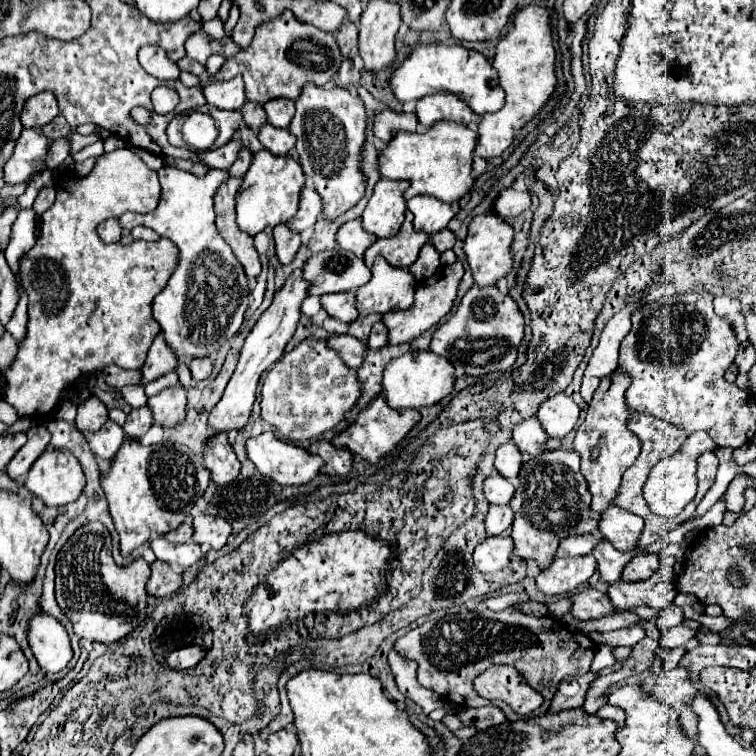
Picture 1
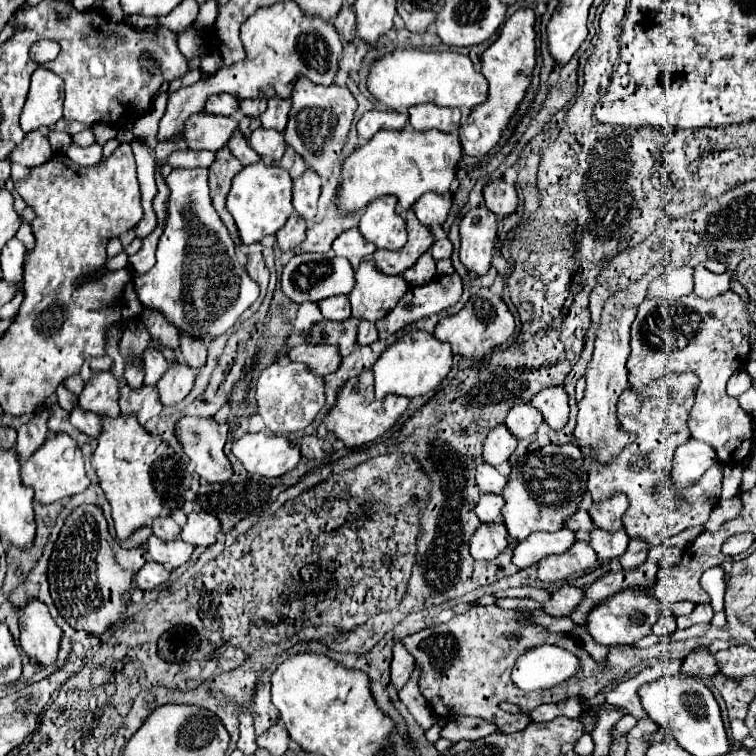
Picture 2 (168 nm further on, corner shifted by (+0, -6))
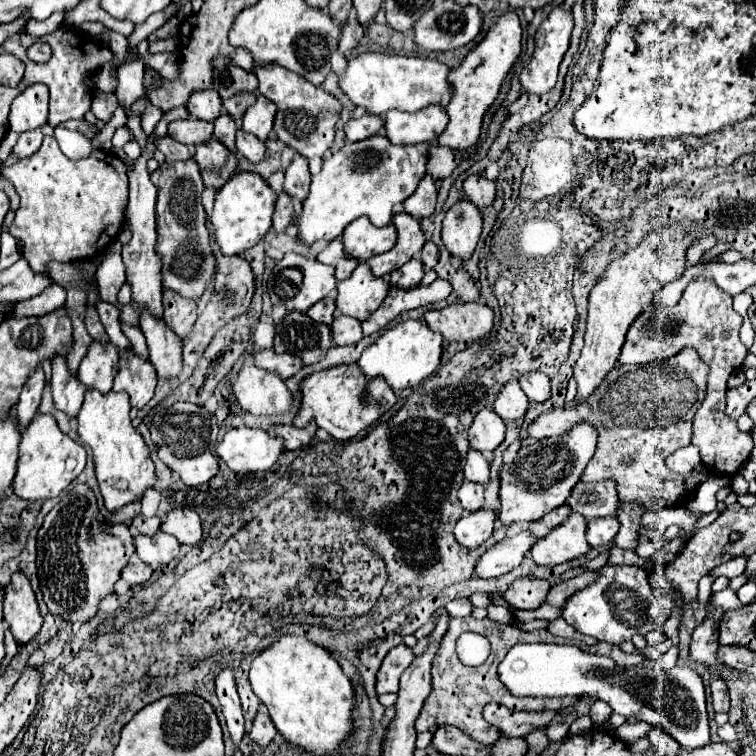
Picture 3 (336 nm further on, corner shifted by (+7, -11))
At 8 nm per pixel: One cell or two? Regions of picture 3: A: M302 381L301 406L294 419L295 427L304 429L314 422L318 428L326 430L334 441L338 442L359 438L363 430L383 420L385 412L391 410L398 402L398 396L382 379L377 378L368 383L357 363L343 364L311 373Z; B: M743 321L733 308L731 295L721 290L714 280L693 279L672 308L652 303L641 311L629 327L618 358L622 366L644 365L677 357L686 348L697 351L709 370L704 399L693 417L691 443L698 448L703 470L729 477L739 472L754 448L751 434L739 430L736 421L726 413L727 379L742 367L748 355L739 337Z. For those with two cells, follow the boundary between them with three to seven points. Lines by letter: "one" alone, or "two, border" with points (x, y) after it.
A: one
B: one

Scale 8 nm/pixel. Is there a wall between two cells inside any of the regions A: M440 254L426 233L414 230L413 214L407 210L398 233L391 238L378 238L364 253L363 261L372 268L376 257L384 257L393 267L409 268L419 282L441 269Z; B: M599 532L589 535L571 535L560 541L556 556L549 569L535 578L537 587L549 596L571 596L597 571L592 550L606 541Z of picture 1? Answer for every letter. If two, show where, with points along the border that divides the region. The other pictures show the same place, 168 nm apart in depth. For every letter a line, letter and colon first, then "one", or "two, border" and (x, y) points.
A: two, border (429, 241), (419, 250), (417, 259), (408, 267)
B: two, border (591, 554), (574, 556), (557, 558)

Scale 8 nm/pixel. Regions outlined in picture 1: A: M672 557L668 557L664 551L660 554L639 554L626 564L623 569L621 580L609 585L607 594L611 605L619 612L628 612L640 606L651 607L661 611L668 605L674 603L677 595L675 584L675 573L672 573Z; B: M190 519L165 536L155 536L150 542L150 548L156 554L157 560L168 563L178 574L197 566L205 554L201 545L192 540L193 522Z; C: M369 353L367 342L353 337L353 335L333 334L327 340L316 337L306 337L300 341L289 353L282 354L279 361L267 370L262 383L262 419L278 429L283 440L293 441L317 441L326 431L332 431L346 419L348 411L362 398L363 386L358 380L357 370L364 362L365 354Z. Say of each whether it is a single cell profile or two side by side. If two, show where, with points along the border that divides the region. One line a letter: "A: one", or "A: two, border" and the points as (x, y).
A: two, border (659, 555), (658, 570), (648, 578), (636, 581), (620, 580)
B: two, border (165, 536), (167, 540), (174, 543), (191, 540)
C: two, border (327, 340), (327, 344), (339, 355), (340, 359), (347, 366), (356, 370)

